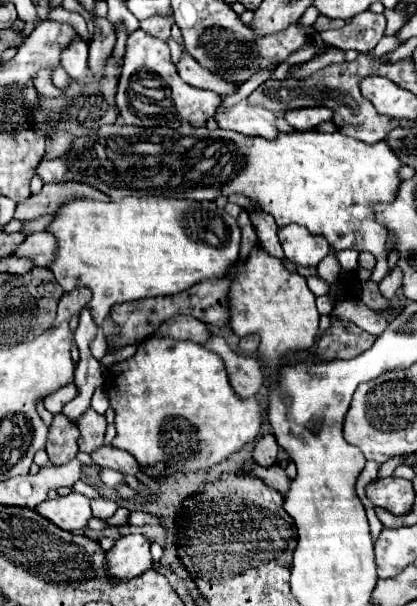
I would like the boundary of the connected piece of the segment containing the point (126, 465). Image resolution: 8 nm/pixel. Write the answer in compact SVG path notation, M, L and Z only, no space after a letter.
M104 445L104 449L92 453L92 459L96 465L116 469L122 475L136 475L140 471L140 465L136 465L136 459L130 453L124 453L124 451L114 449L114 447Z

